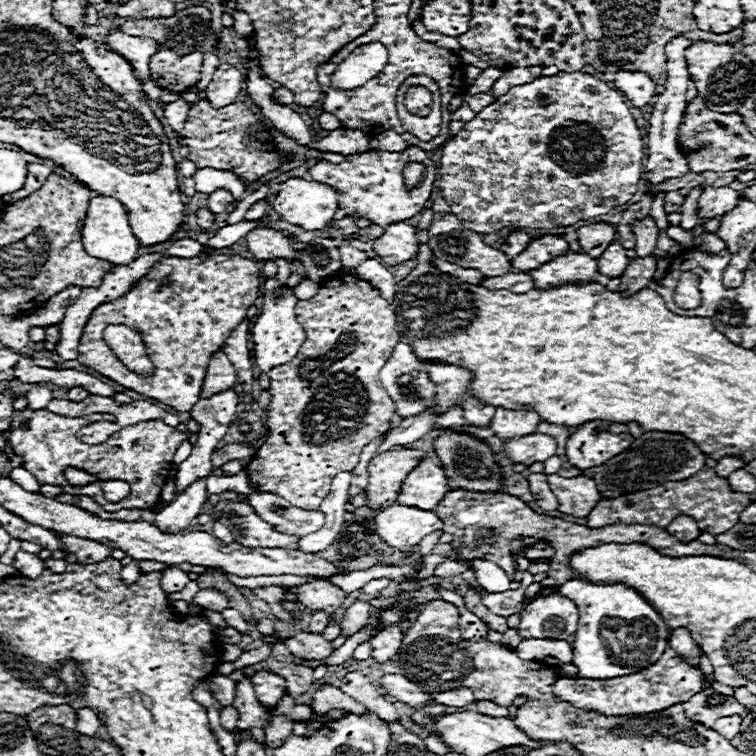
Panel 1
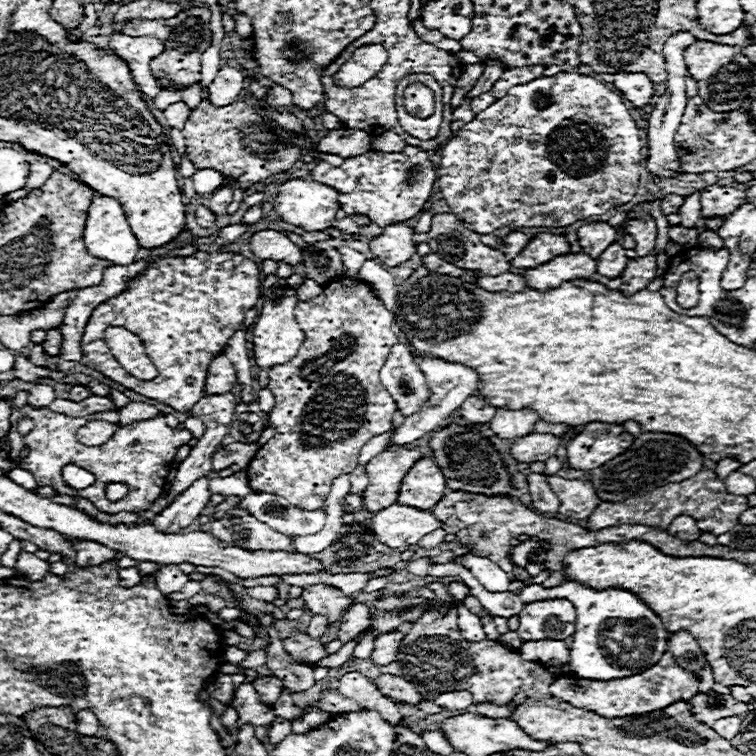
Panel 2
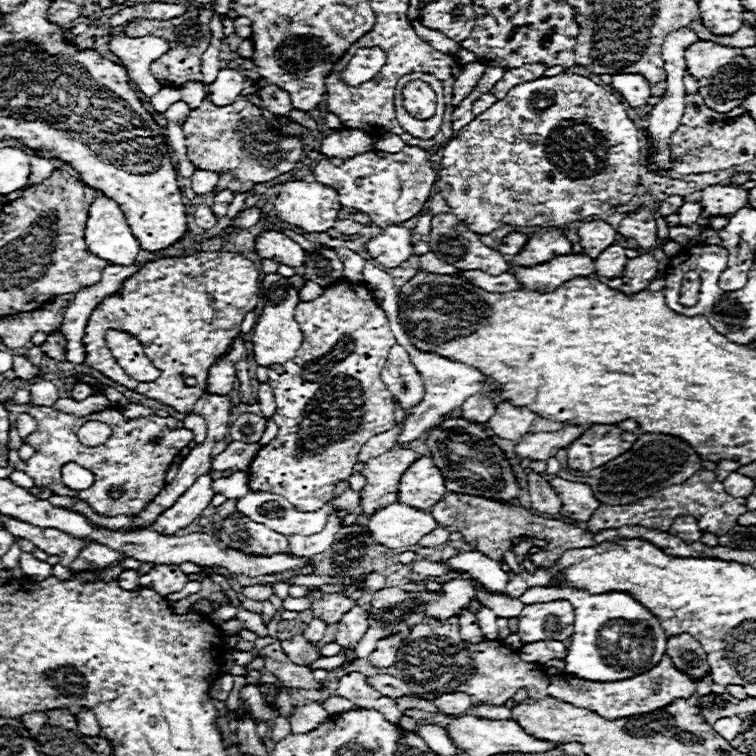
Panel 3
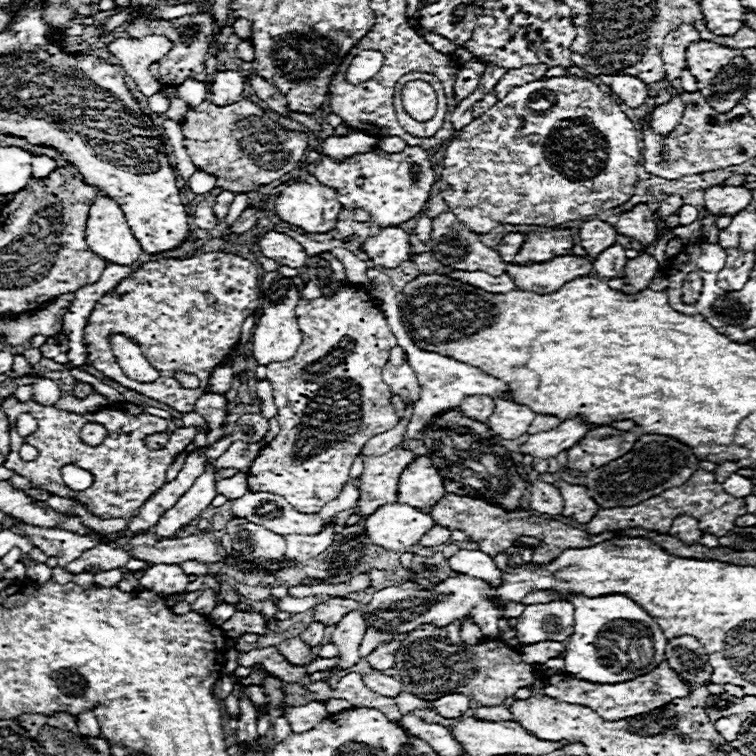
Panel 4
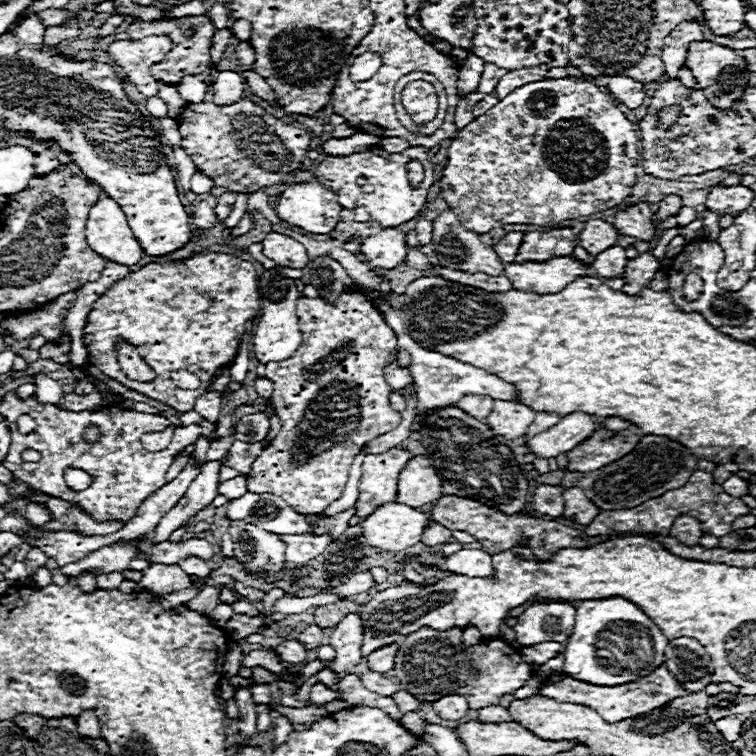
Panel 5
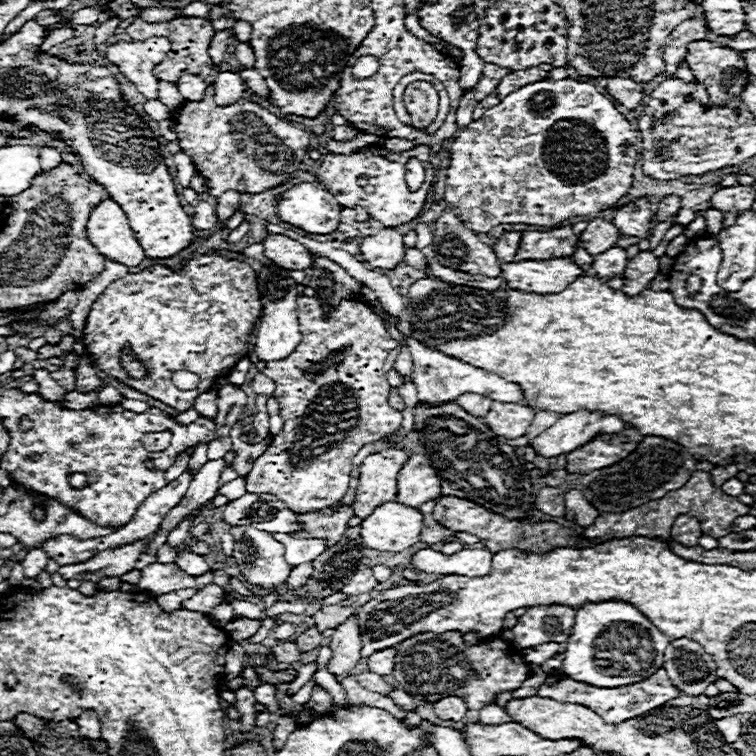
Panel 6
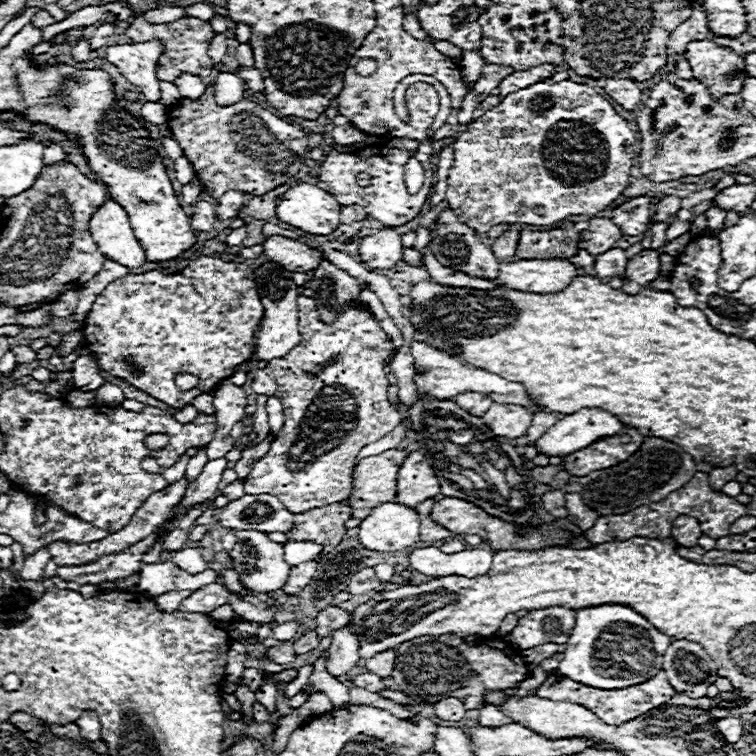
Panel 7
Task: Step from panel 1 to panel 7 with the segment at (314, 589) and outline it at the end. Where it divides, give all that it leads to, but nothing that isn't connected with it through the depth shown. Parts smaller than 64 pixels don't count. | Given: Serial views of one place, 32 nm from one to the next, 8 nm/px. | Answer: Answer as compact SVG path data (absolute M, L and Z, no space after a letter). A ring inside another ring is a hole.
M330 606L330 608L322 610L322 612L316 616L316 622L318 622L318 628L316 628L318 638L322 640L322 638L328 636L328 632L340 630L342 626L346 626L346 624L348 624L348 618L350 618L350 614L344 612L342 608L338 608L338 606Z

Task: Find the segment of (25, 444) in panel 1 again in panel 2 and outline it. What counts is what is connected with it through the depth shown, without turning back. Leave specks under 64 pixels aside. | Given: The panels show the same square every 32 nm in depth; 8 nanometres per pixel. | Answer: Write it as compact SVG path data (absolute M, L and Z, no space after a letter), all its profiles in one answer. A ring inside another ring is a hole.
M26 404L22 408L12 406L12 414L10 414L12 426L10 426L10 434L8 434L10 460L12 462L18 460L18 468L30 472L38 486L50 486L58 494L86 498L92 504L96 504L96 508L100 512L118 514L118 512L142 512L142 510L146 510L162 494L168 470L174 464L174 456L176 456L180 446L184 446L192 440L192 432L170 428L170 426L166 426L162 416L156 416L156 418L138 420L138 422L132 422L126 426L118 426L116 432L112 434L112 438L100 446L82 446L76 438L76 430L82 428L90 420L104 420L110 424L120 424L120 416L116 412L110 412L110 410L100 412L100 414L96 412L92 416L84 416L84 418L72 418L72 416L52 412L50 408L34 408L30 404ZM20 416L30 416L34 420L34 430L28 436L20 436L16 430ZM22 446L30 448L30 456L24 460L18 458ZM70 462L92 472L96 476L96 482L84 490L74 490L74 488L66 486L62 480L62 468ZM110 482L126 484L128 494L122 500L110 502L106 498L106 484L110 484Z

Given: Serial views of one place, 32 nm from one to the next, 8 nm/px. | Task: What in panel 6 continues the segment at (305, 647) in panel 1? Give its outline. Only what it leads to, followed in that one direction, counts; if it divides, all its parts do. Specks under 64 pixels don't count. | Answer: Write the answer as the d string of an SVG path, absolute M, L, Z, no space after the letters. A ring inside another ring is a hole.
M282 642L282 644L270 648L270 656L276 658L276 662L296 662L296 660L300 660L302 654L298 652L294 642Z

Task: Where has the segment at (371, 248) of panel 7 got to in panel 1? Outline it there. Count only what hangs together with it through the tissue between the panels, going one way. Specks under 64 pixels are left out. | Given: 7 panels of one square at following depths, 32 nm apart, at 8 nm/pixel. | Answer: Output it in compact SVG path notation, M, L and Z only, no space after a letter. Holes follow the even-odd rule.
M406 222L392 224L384 228L384 234L372 240L372 250L380 258L380 262L388 266L402 264L412 260L418 254L418 230Z

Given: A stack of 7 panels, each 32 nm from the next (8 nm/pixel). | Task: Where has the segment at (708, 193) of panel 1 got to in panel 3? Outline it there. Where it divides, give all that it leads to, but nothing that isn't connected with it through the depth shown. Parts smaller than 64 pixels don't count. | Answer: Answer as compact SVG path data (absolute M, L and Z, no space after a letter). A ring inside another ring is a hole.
M708 186L702 190L702 210L706 216L730 216L748 204L748 190L740 186Z

